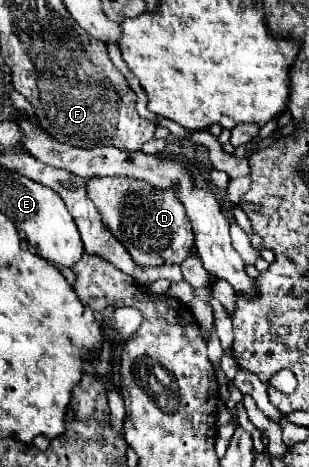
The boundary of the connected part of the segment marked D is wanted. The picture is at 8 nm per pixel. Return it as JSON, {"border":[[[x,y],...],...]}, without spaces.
{"border":[[[91,177],[87,181],[87,193],[97,205],[105,227],[125,245],[137,265],[181,265],[189,257],[189,247],[195,239],[175,189],[153,189],[147,181],[133,177]]]}

